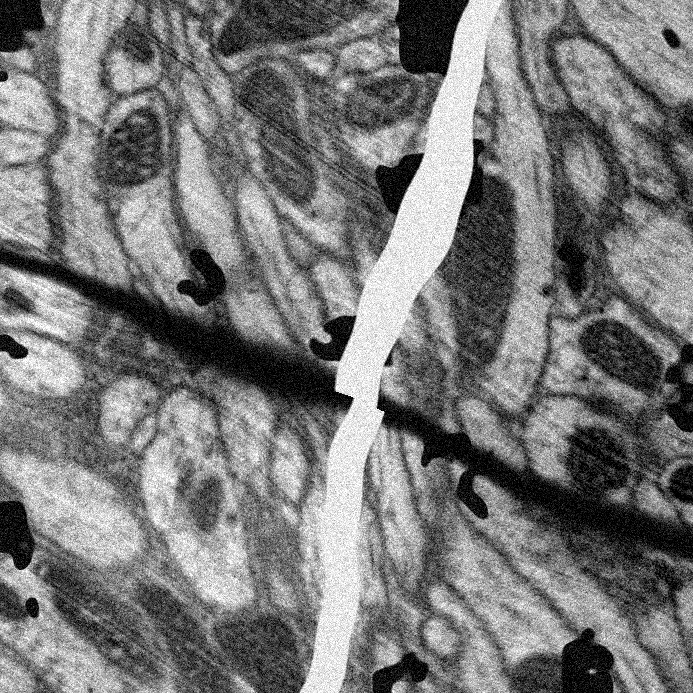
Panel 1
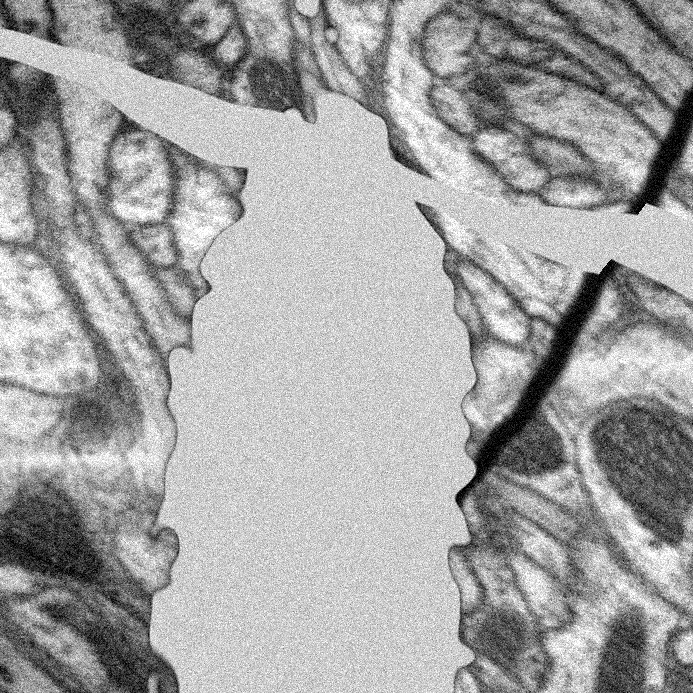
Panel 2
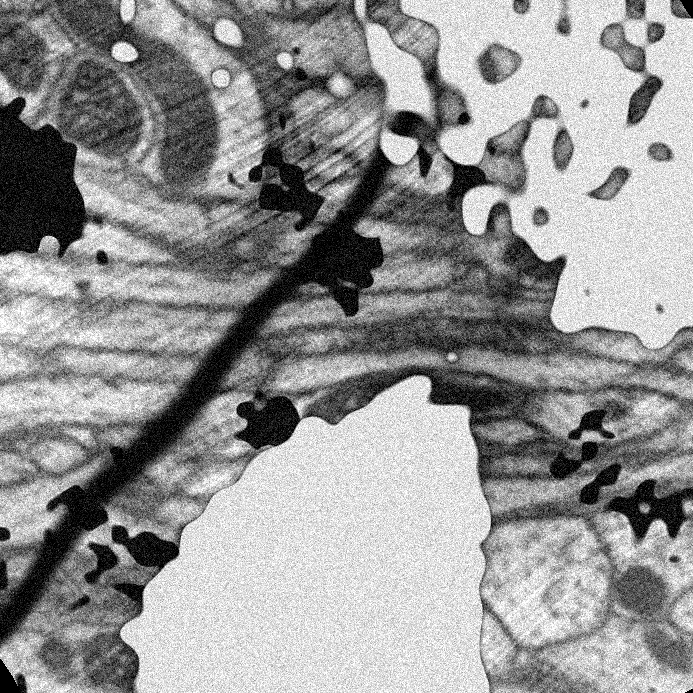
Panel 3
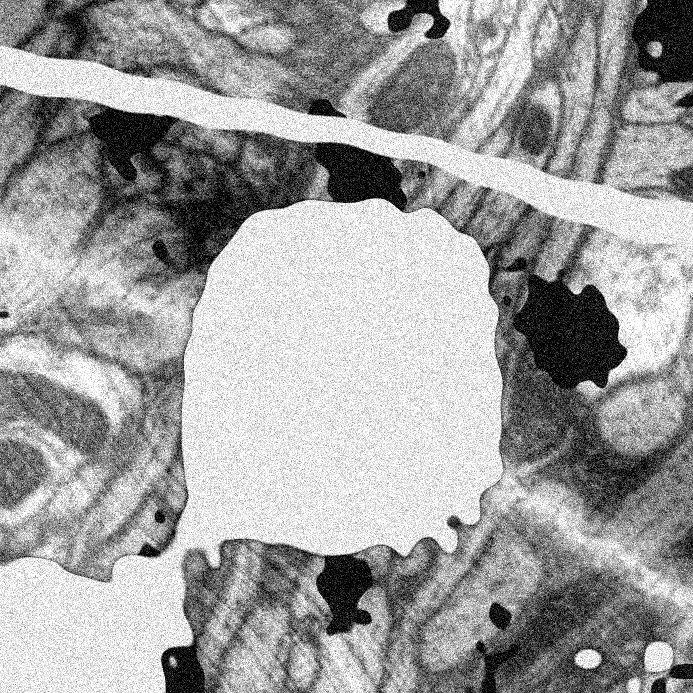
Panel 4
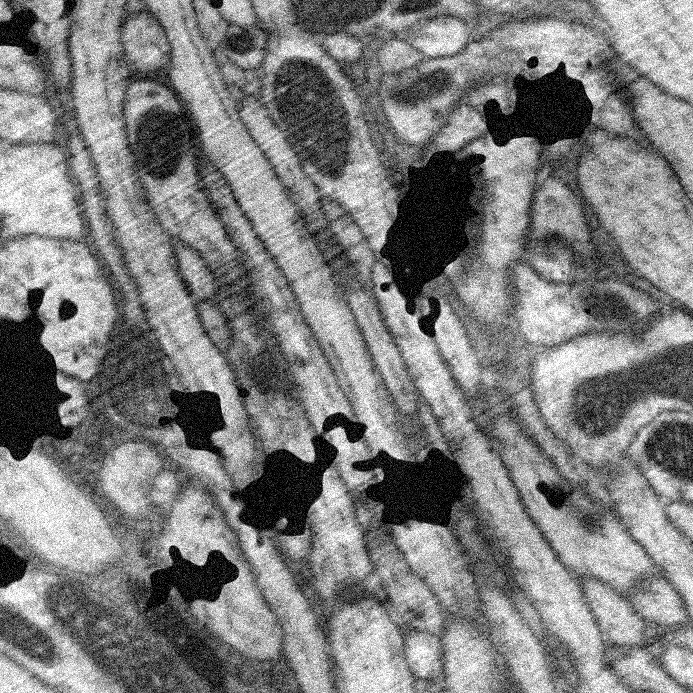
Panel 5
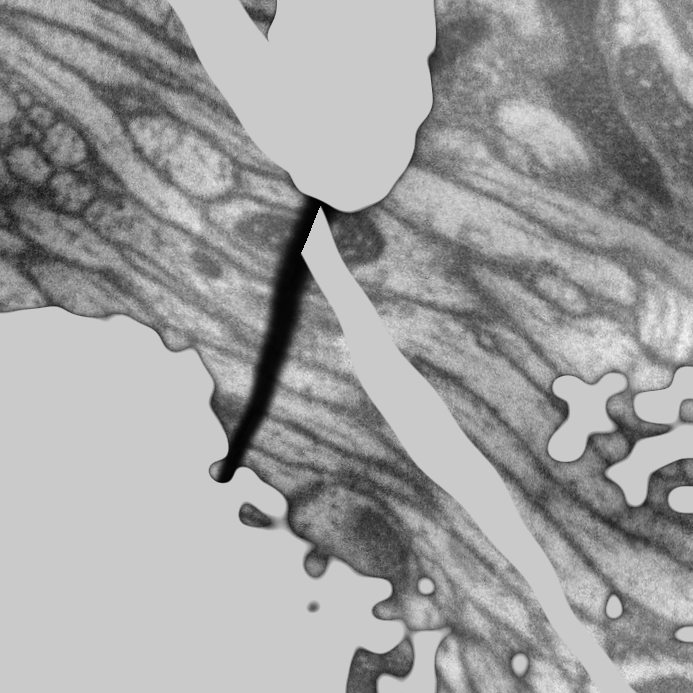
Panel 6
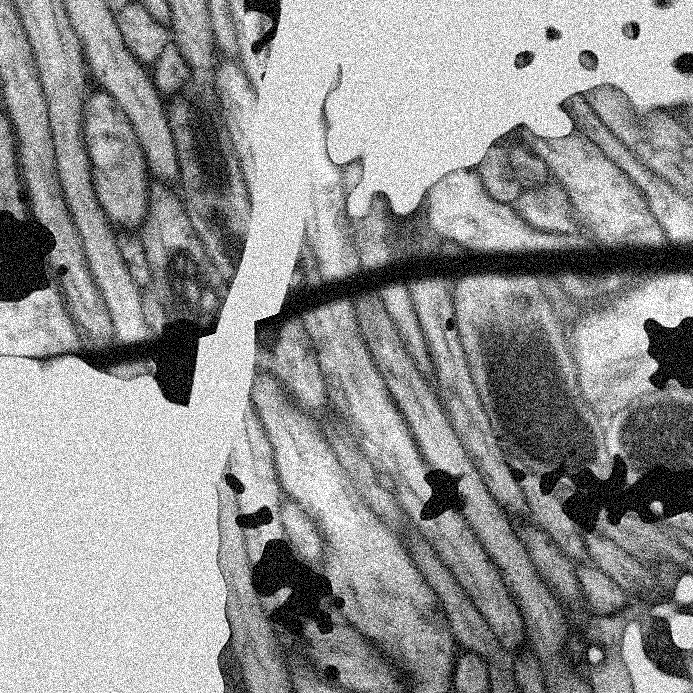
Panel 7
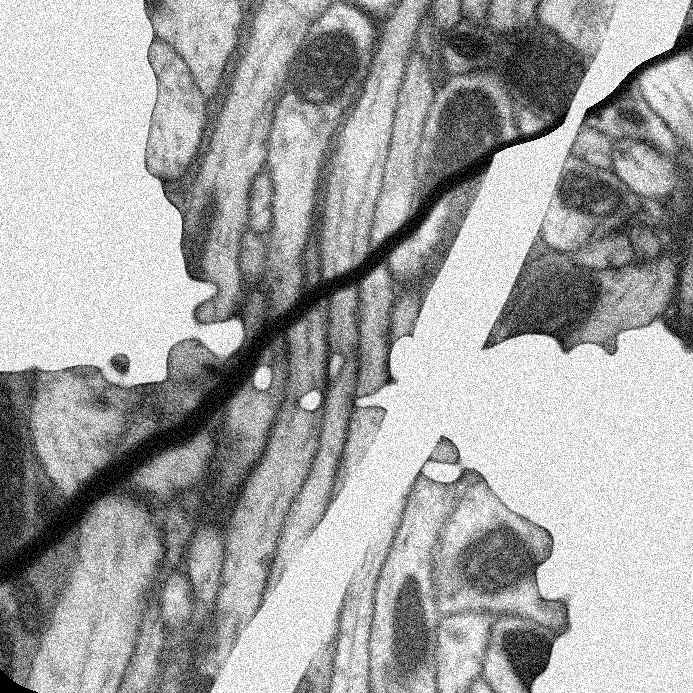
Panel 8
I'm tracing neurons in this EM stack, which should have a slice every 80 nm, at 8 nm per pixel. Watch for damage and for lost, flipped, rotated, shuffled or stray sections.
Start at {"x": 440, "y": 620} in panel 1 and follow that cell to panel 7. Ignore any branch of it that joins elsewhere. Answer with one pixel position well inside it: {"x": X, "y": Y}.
{"x": 470, "y": 678}

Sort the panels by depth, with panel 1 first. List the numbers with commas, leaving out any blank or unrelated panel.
1, 8, 5, 4, 3, 6, 7, 2

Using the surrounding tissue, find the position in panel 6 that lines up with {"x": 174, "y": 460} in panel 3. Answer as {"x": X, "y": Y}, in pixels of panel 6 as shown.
{"x": 543, "y": 291}

